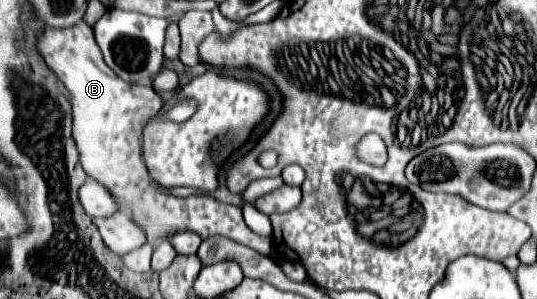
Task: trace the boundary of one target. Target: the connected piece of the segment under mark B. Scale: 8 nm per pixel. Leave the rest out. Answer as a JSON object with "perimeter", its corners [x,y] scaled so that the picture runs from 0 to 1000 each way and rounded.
{"perimeter":[[[149,67],[142,87],[130,87],[119,100],[115,94],[82,94],[67,134],[67,161],[71,161],[74,187],[82,194],[82,207],[89,214],[89,227],[108,254],[108,268],[123,288],[123,301],[130,314],[130,341],[134,341],[134,368],[138,368],[138,468],[149,502],[149,542],[153,542],[160,582],[168,582],[175,602],[194,615],[212,649],[216,676],[227,696],[238,696],[246,709],[250,742],[272,776],[272,796],[279,816],[298,816],[320,776],[358,769],[358,776],[372,783],[376,796],[406,783],[406,789],[432,796],[436,809],[454,816],[462,829],[473,829],[484,849],[495,849],[495,856],[503,849],[507,796],[492,796],[492,789],[480,789],[469,769],[462,769],[462,756],[451,736],[447,696],[413,682],[391,656],[350,656],[350,662],[309,656],[309,649],[302,649],[298,622],[287,602],[279,602],[276,569],[264,535],[264,508],[261,508],[261,455],[264,455],[268,401],[294,381],[298,361],[305,355],[305,334],[283,288],[238,281],[220,247],[212,247],[212,234],[205,234],[205,221],[197,221],[190,174],[175,134],[171,87],[164,87],[156,67]]]}

